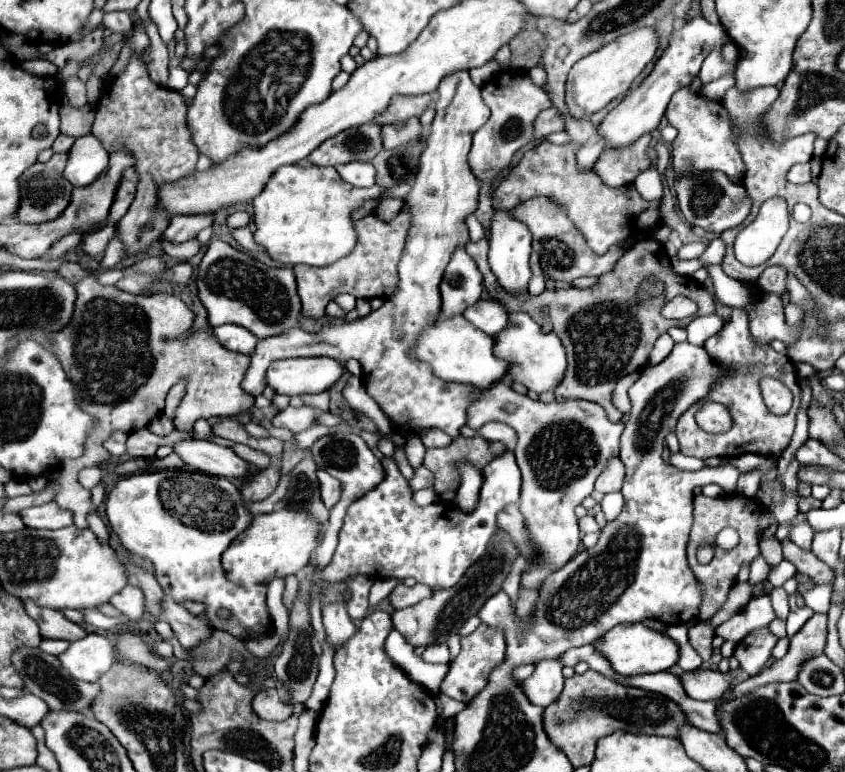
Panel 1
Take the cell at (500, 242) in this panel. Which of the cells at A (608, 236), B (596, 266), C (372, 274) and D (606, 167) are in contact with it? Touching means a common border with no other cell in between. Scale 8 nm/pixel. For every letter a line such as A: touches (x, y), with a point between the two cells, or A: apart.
A: touches (504, 208)
B: touches (527, 226)
C: apart
D: apart

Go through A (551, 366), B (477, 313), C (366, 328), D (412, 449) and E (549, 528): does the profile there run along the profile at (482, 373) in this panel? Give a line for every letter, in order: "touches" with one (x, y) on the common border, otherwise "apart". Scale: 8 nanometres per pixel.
A: touches (501, 358)
B: touches (477, 326)
C: touches (430, 365)
D: apart
E: touches (493, 384)

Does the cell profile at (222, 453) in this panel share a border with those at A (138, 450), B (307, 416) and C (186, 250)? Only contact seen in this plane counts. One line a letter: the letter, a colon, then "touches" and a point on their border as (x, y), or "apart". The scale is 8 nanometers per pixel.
A: touches (184, 440)
B: apart
C: apart

